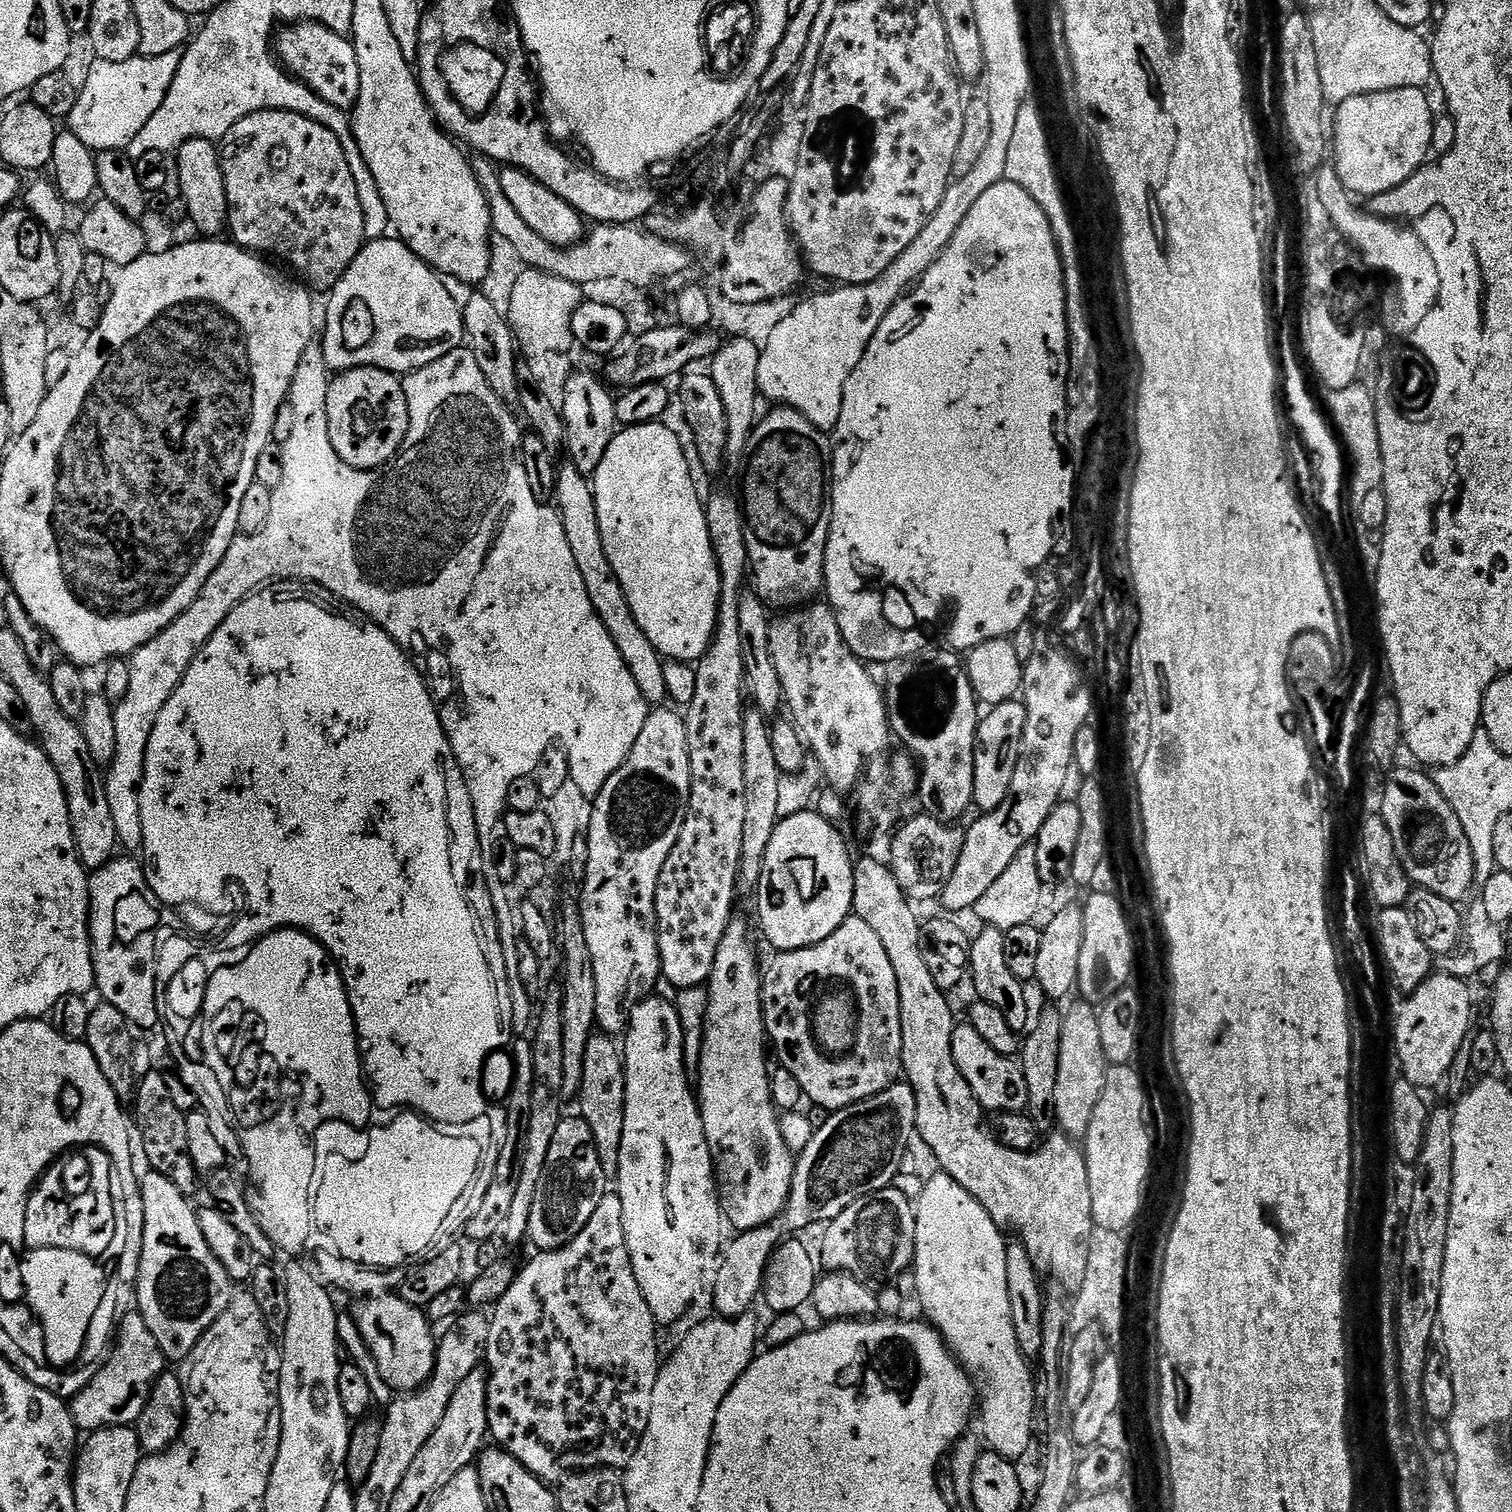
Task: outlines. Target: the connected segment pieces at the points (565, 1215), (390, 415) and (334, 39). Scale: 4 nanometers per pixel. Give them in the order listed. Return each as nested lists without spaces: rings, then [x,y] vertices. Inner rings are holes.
[[[565,1115],[558,1122],[554,1142],[550,1142],[550,1154],[546,1154],[544,1173],[538,1182],[538,1190],[534,1194],[534,1206],[530,1210],[527,1235],[530,1244],[532,1240],[533,1246],[540,1252],[553,1252],[566,1247],[584,1229],[586,1222],[594,1218],[594,1210],[598,1210],[602,1198],[606,1195],[604,1183],[606,1183],[606,1177],[602,1170],[602,1162],[598,1158],[598,1150],[590,1126],[579,1115]]]
[[[355,368],[331,377],[326,394],[330,442],[344,464],[363,472],[383,469],[404,447],[410,414],[401,377],[381,368]]]
[[[290,24],[279,29],[274,40],[274,52],[283,71],[287,72],[289,77],[305,84],[315,96],[325,100],[330,107],[345,110],[355,108],[360,93],[360,71],[356,51],[348,36],[339,36],[321,24]]]

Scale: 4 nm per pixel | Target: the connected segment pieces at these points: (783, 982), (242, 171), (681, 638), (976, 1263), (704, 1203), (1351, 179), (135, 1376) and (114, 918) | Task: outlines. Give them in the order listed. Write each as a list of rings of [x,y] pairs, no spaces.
[[[855,914],[848,917],[822,942],[818,942],[809,948],[799,948],[793,952],[782,952],[775,957],[777,960],[772,965],[767,965],[762,976],[762,999],[764,1001],[764,1030],[767,1039],[776,1047],[776,1056],[779,1067],[785,1068],[798,1080],[803,1095],[808,1100],[812,1099],[820,1108],[835,1110],[837,1108],[849,1108],[859,1100],[868,1100],[871,1096],[877,1096],[882,1090],[886,1090],[892,1084],[901,1079],[904,1067],[904,1051],[902,1050],[902,1018],[900,1017],[900,995],[898,994],[898,978],[894,978],[894,966],[890,966],[890,954],[886,954],[886,946],[878,939],[878,934],[862,922]]]
[[[260,112],[238,121],[219,141],[218,151],[228,199],[226,228],[232,231],[231,239],[261,257],[277,256],[279,263],[289,264],[309,289],[327,293],[346,274],[366,243],[362,202],[358,202],[354,174],[350,174],[350,162],[346,162],[340,139],[305,116]]]
[[[664,422],[634,425],[617,431],[598,470],[594,473],[594,491],[598,526],[602,534],[602,546],[606,546],[606,558],[610,558],[612,572],[618,578],[618,582],[630,602],[630,610],[634,614],[638,626],[642,626],[642,634],[646,634],[646,638],[650,638],[650,642],[656,647],[656,651],[660,653],[661,657],[667,658],[669,661],[699,662],[708,653],[708,647],[712,644],[712,635],[716,632],[716,619],[720,613],[720,571],[710,542],[710,530],[706,526],[705,501],[702,496],[700,500],[700,492],[696,489],[695,482],[692,481],[692,468],[688,465],[688,456],[684,453],[679,438],[664,425]]]
[[[942,1170],[937,1171],[937,1176],[928,1176],[924,1181],[924,1189],[919,1200],[914,1204],[916,1210],[916,1259],[914,1261],[914,1271],[917,1278],[918,1294],[922,1298],[922,1306],[924,1307],[924,1315],[927,1323],[931,1324],[937,1332],[940,1333],[945,1344],[952,1351],[952,1355],[959,1360],[960,1365],[965,1372],[972,1377],[973,1381],[978,1385],[978,1396],[982,1403],[978,1408],[978,1416],[984,1419],[983,1439],[986,1441],[987,1447],[991,1451],[997,1452],[999,1456],[1005,1456],[1013,1462],[1019,1461],[1019,1456],[1027,1450],[1032,1444],[1032,1423],[1038,1420],[1038,1380],[1032,1377],[1032,1368],[1029,1357],[1022,1354],[1022,1350],[1018,1346],[1018,1337],[1014,1334],[1014,1318],[1010,1318],[1010,1294],[1006,1290],[1006,1243],[1005,1233],[990,1218],[990,1214],[979,1204],[978,1201],[970,1195],[962,1186],[958,1186],[958,1182],[954,1182],[954,1178],[950,1178]]]
[[[656,994],[649,995],[640,1001],[628,1019],[626,1035],[622,1040],[622,1055],[624,1058],[624,1077],[626,1078],[626,1106],[624,1107],[624,1125],[622,1126],[622,1150],[618,1154],[618,1170],[614,1177],[615,1195],[622,1202],[622,1222],[626,1230],[626,1246],[630,1254],[632,1269],[636,1275],[638,1286],[646,1298],[646,1306],[650,1306],[650,1314],[656,1319],[657,1325],[676,1324],[692,1308],[692,1303],[700,1296],[704,1288],[704,1275],[717,1263],[722,1252],[720,1244],[720,1224],[722,1213],[720,1211],[720,1194],[716,1190],[716,1173],[712,1167],[710,1146],[706,1142],[706,1134],[700,1117],[700,1106],[697,1093],[688,1085],[690,1073],[684,1067],[684,1035],[682,1022],[678,1018],[678,1010],[671,999],[659,1000]]]
[[[1399,88],[1374,94],[1362,94],[1342,102],[1335,109],[1336,136],[1334,132],[1334,167],[1338,178],[1348,187],[1348,191],[1357,197],[1371,198],[1402,186],[1424,167],[1429,159],[1431,148],[1434,113],[1424,88]]]
[[[133,1310],[119,1317],[118,1331],[115,1333],[115,1344],[109,1354],[109,1360],[98,1368],[97,1374],[84,1390],[70,1400],[72,1421],[81,1433],[91,1434],[103,1428],[123,1428],[135,1425],[136,1419],[142,1414],[158,1378],[166,1370],[166,1361],[158,1342],[154,1342],[154,1334],[150,1334],[150,1326]]]
[[[114,858],[106,866],[95,869],[88,884],[88,932],[92,936],[95,991],[100,992],[99,999],[103,1003],[120,1011],[129,1024],[137,1029],[152,1028],[161,1023],[156,1009],[156,936],[162,914],[159,909],[152,910],[152,905],[156,906],[158,901],[148,885],[143,863],[139,859],[120,859]]]

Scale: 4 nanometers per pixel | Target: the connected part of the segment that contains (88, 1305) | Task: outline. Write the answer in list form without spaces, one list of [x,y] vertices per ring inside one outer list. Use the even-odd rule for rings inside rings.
[[[56,1248],[52,1252],[40,1252],[32,1256],[28,1264],[24,1264],[24,1277],[28,1279],[28,1292],[32,1296],[32,1304],[39,1312],[44,1312],[48,1327],[48,1352],[56,1363],[69,1361],[75,1365],[81,1359],[84,1343],[87,1342],[87,1331],[90,1330],[91,1319],[101,1311],[105,1298],[100,1294],[100,1272],[76,1253],[59,1252]]]

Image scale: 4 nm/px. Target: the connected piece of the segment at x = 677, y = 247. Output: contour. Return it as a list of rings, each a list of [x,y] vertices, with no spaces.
[[[476,158],[471,161],[471,165],[490,206],[493,233],[502,235],[507,241],[511,241],[511,245],[515,245],[525,268],[537,268],[539,272],[554,274],[554,278],[562,278],[578,285],[610,279],[632,283],[638,288],[648,290],[651,289],[651,284],[686,271],[688,262],[690,266],[690,252],[683,245],[673,243],[668,238],[652,236],[643,227],[626,224],[595,225],[579,243],[568,248],[556,248],[546,242],[537,231],[530,230],[518,216],[513,203],[503,193],[500,172],[493,161]]]

